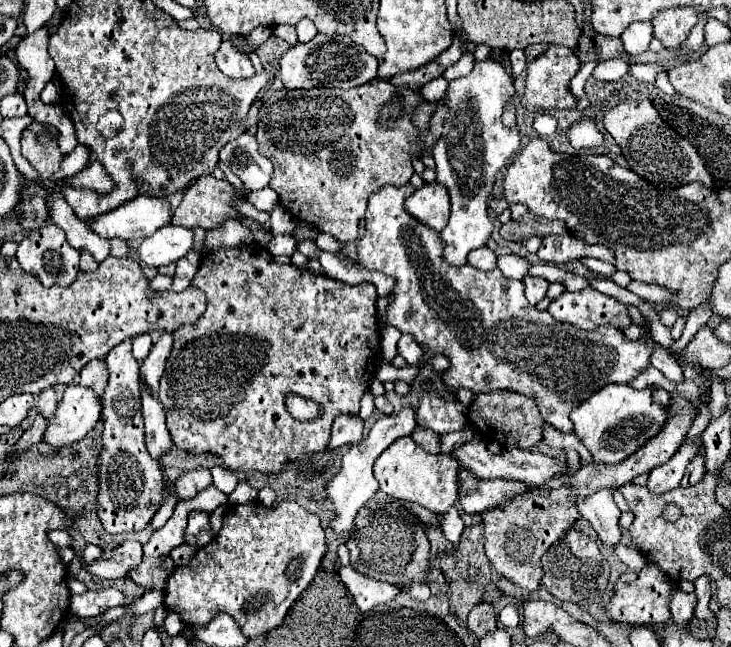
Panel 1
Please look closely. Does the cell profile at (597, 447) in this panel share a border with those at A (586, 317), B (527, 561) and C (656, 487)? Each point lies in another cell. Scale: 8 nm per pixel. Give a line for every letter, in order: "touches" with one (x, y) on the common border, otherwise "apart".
A: apart
B: touches (642, 446)
C: apart

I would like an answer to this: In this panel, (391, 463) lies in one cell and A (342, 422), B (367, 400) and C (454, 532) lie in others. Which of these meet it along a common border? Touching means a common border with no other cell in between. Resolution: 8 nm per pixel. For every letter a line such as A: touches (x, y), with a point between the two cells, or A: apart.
A: apart
B: apart
C: touches (447, 511)

